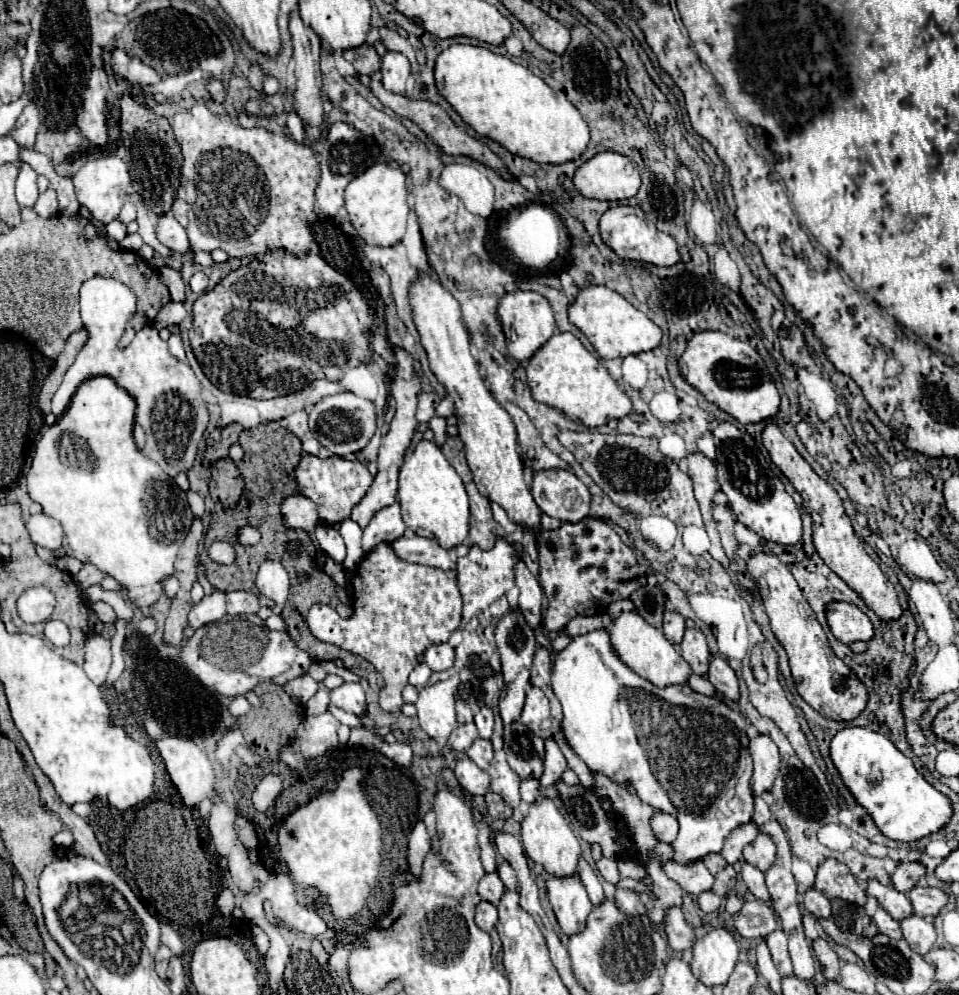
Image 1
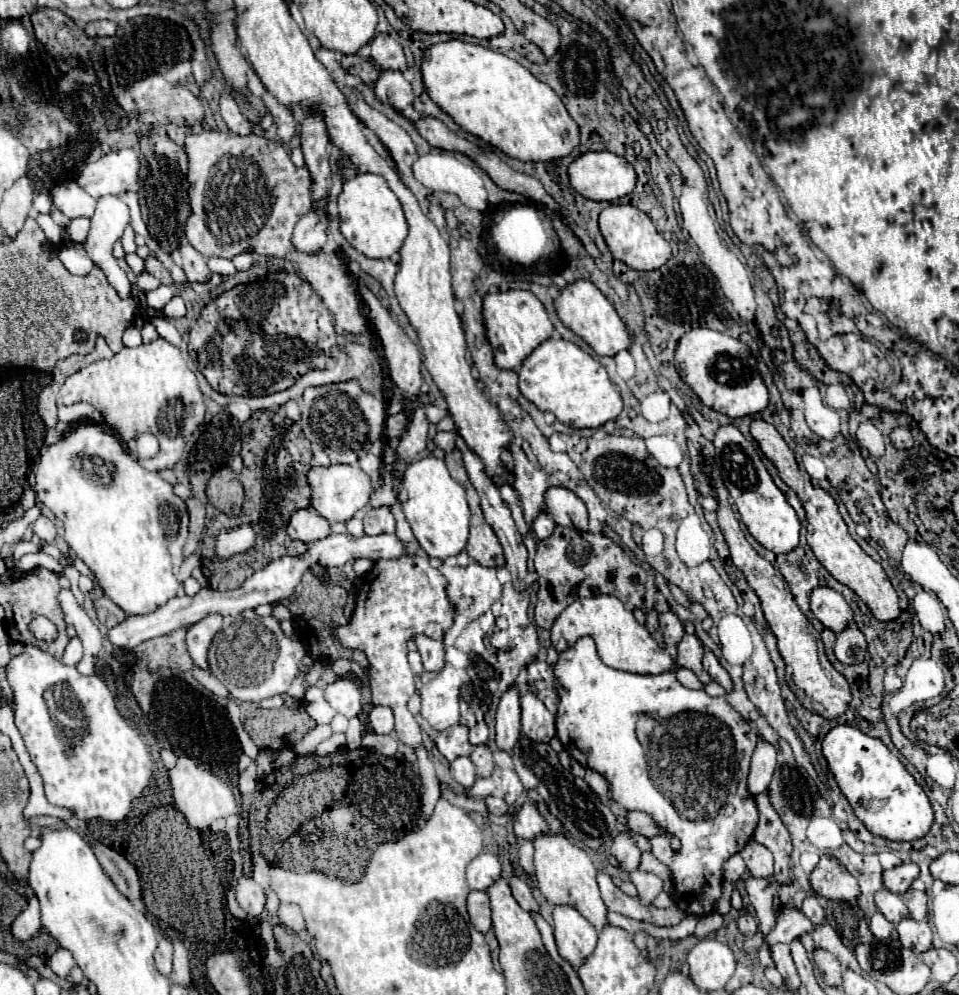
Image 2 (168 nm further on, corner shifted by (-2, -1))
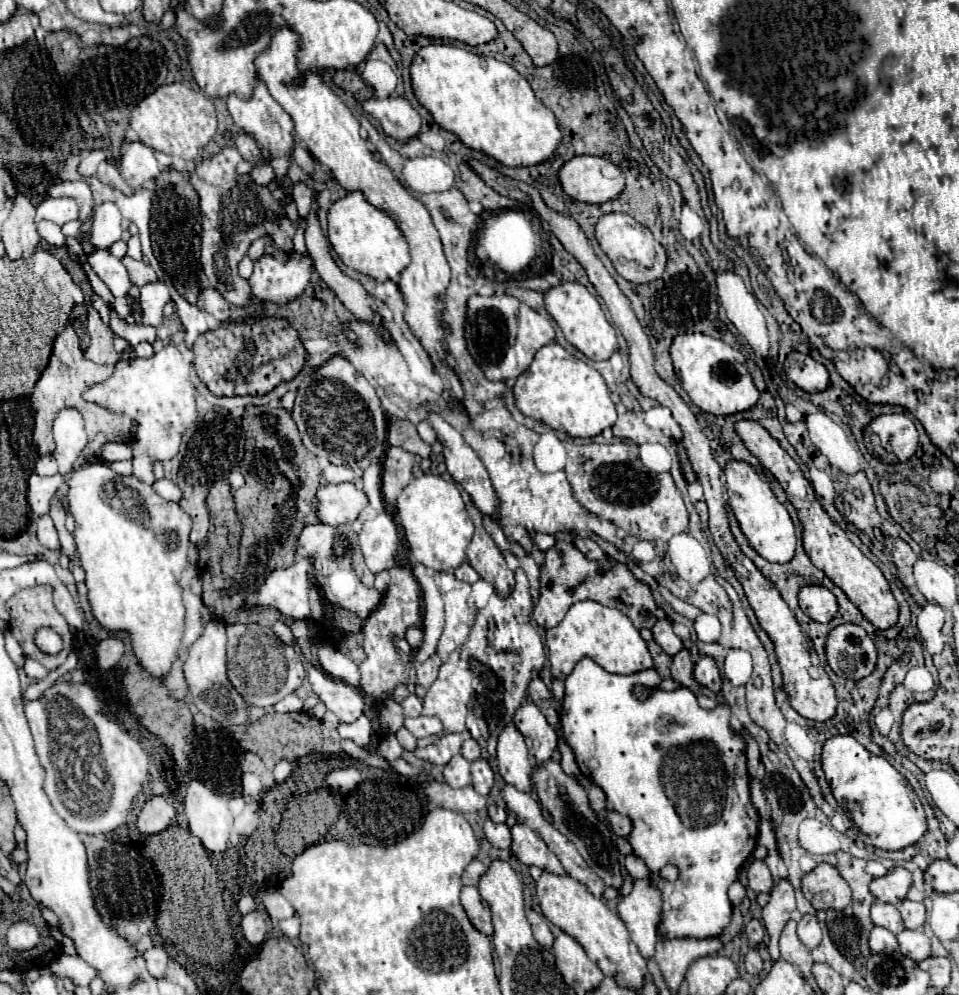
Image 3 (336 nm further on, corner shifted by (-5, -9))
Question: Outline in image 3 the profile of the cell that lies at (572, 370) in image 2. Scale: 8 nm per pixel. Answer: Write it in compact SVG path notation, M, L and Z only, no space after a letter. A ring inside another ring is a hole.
M558 343L538 349L532 365L516 379L516 407L530 419L542 421L570 437L596 437L616 423L616 407L604 377L588 363L570 355Z

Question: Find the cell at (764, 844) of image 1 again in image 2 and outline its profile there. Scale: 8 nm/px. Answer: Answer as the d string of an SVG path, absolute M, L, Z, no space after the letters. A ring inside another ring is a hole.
M749 841L741 851L741 857L753 877L771 877L773 875L773 853L767 847L761 847L757 841Z

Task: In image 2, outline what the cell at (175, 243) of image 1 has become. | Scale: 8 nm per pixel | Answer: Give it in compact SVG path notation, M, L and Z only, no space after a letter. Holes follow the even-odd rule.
M181 241L179 255L181 255L183 271L191 283L207 283L211 279L207 259L201 253L197 253L187 241Z

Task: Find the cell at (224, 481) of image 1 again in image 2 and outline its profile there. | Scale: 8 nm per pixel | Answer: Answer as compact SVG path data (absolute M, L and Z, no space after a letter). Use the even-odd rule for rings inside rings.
M223 467L207 483L207 499L215 505L217 511L225 513L227 517L239 517L243 505L243 487L237 481L237 475Z

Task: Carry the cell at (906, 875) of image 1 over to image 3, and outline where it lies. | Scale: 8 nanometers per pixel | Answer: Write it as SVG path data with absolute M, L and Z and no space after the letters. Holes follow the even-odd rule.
M894 867L884 877L878 877L870 883L870 891L876 899L900 905L906 899L906 893L912 885L912 873L904 867Z

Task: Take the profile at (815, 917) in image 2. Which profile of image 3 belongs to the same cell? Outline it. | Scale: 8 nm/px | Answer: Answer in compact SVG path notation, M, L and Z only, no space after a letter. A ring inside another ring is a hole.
M802 915L800 923L798 923L798 937L802 939L802 943L808 949L818 947L820 939L822 939L822 929L820 929L820 923L814 915Z

